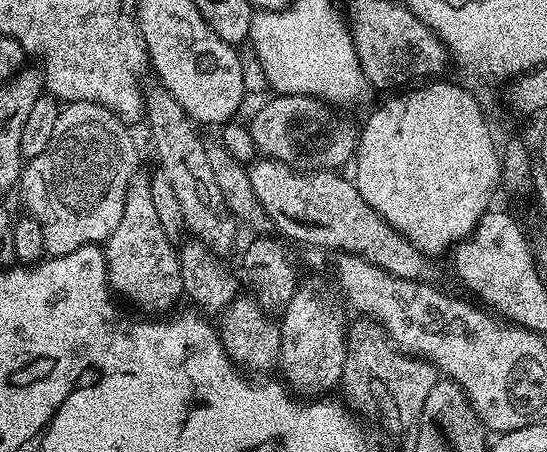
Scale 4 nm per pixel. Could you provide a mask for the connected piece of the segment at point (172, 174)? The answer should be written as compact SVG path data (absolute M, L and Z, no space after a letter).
M153 84L144 91L144 117L149 117L149 134L153 137L153 146L157 149L157 158L161 161L160 173L171 180L175 187L175 196L179 196L179 205L183 207L186 227L194 230L196 239L211 247L217 254L228 255L237 238L238 219L229 211L223 200L223 192L219 192L219 184L215 184L215 172L211 172L211 164L207 164L206 143L197 135L198 127L187 112L167 92L164 86Z

